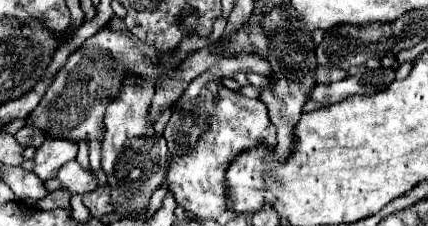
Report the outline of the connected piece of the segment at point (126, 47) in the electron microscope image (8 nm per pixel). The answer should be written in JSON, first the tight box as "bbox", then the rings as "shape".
{"bbox":[28,27,174,139],"shape":[[[104,27],[104,31],[90,37],[78,51],[68,57],[64,69],[54,77],[40,105],[32,111],[28,123],[46,131],[48,137],[62,139],[102,139],[104,137],[104,111],[108,103],[118,95],[128,71],[150,79],[154,73],[168,73],[174,65],[150,65],[144,55],[138,53],[128,33]]]}

